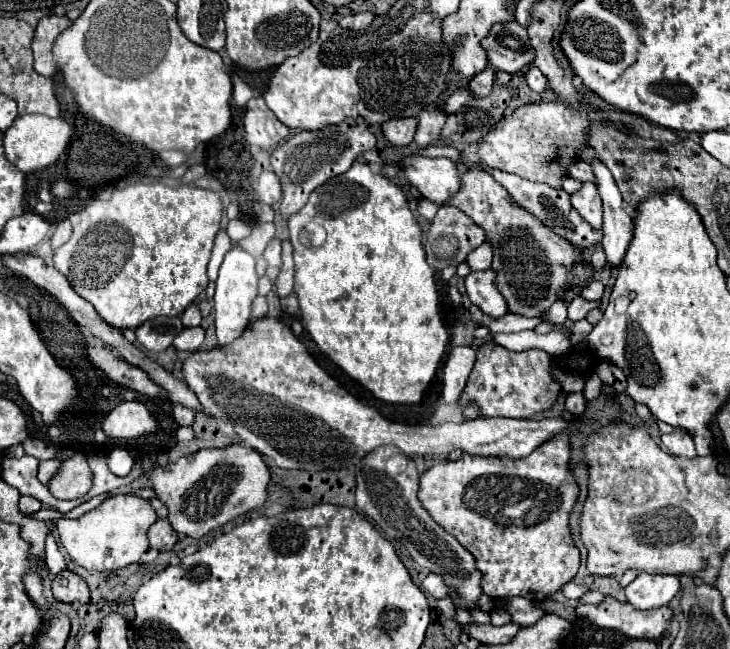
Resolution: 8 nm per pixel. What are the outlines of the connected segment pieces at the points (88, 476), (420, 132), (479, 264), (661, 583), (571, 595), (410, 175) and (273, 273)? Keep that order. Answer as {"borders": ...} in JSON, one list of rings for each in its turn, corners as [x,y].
{"borders":[[[[74,454],[62,462],[62,468],[54,480],[50,480],[48,490],[58,500],[76,500],[90,492],[92,488],[92,470],[86,462],[86,456]]],[[[434,106],[430,112],[422,110],[418,116],[418,130],[416,130],[414,142],[420,148],[426,148],[432,142],[436,142],[440,138],[440,130],[442,130],[446,118],[448,118],[448,114],[442,112],[440,106]]],[[[484,242],[476,250],[472,250],[468,254],[468,260],[466,262],[470,264],[472,270],[486,270],[486,268],[490,268],[492,266],[492,244]]],[[[640,572],[636,580],[626,586],[626,600],[638,610],[666,606],[680,590],[680,582],[672,574]]],[[[572,580],[562,586],[562,594],[564,594],[568,600],[578,600],[584,592],[588,592],[588,588],[586,588],[586,586],[578,586],[578,584],[572,582]]],[[[406,156],[404,176],[414,184],[424,198],[444,206],[462,184],[462,170],[450,158],[414,158]]],[[[272,238],[272,242],[268,244],[268,248],[264,250],[264,260],[266,260],[266,276],[270,276],[270,280],[274,282],[280,274],[282,268],[282,256],[280,256],[280,240]]]]}

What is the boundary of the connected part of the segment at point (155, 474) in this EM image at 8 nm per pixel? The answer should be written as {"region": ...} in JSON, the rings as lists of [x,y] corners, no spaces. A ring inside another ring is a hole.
{"region":[[[234,442],[226,448],[210,448],[186,454],[164,468],[142,468],[140,464],[134,464],[132,472],[120,478],[120,482],[124,486],[142,476],[148,476],[156,498],[166,504],[172,528],[178,534],[202,538],[210,530],[226,524],[228,520],[260,508],[268,498],[268,484],[272,474],[268,464],[264,462],[264,456],[258,450]]]}

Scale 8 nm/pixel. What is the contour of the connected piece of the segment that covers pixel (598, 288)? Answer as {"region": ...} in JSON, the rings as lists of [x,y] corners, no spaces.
{"region":[[[592,280],[590,284],[586,284],[586,286],[580,290],[580,296],[586,298],[586,300],[590,300],[590,302],[598,302],[598,300],[602,298],[602,292],[604,292],[604,284]]]}

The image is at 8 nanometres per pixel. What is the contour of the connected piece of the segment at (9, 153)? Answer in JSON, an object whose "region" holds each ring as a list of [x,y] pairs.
{"region":[[[42,114],[18,116],[18,120],[14,122],[14,128],[10,128],[10,132],[4,134],[6,160],[12,166],[16,166],[18,170],[22,170],[24,174],[34,172],[38,168],[46,168],[64,152],[68,140],[70,140],[70,134],[72,134],[72,130],[70,130],[68,122],[62,118],[48,118]]]}

